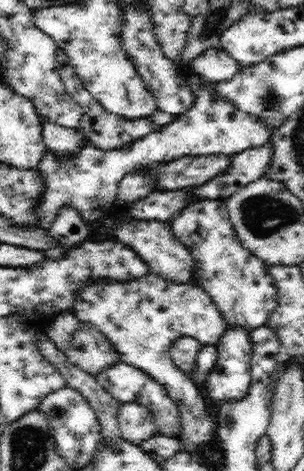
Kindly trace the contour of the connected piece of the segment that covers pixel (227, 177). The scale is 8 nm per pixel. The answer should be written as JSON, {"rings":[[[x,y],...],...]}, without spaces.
{"rings":[[[266,144],[231,155],[231,167],[223,175],[200,186],[189,187],[189,192],[204,199],[223,200],[232,196],[265,173],[271,163],[272,153],[272,147]]]}

